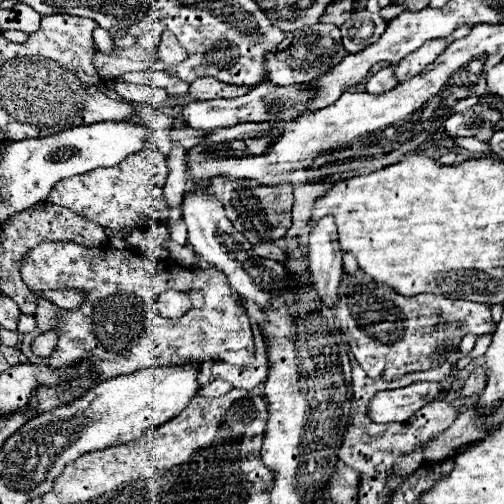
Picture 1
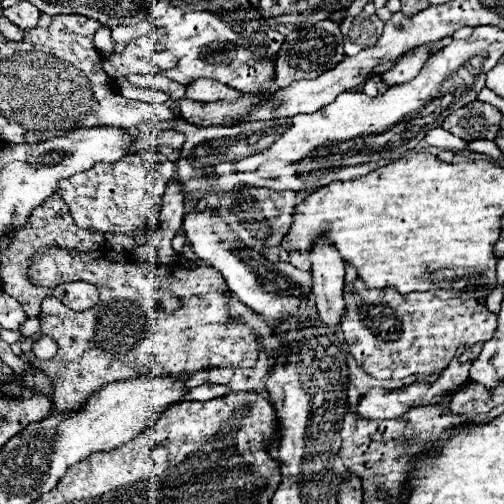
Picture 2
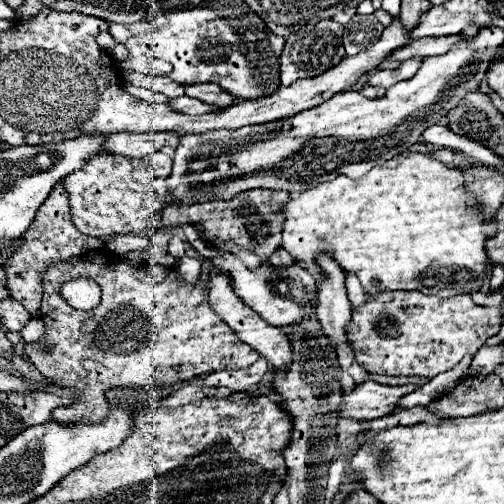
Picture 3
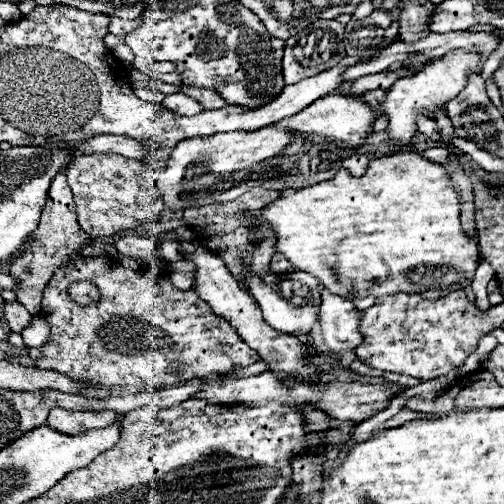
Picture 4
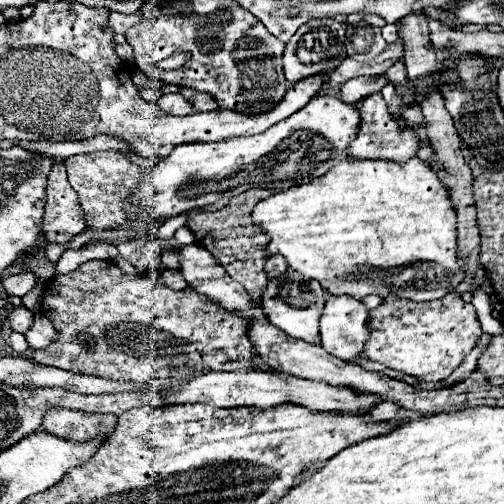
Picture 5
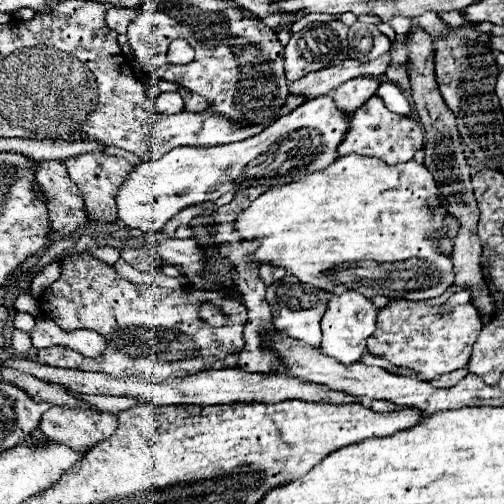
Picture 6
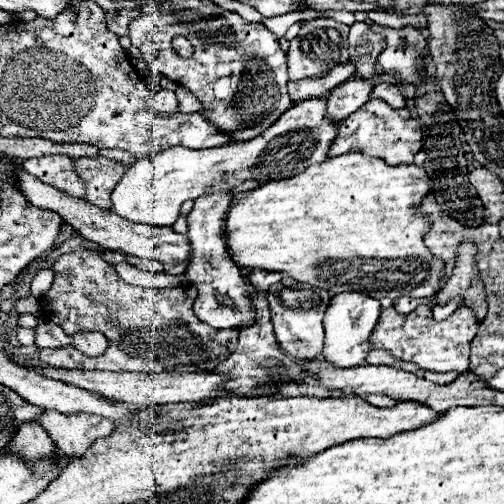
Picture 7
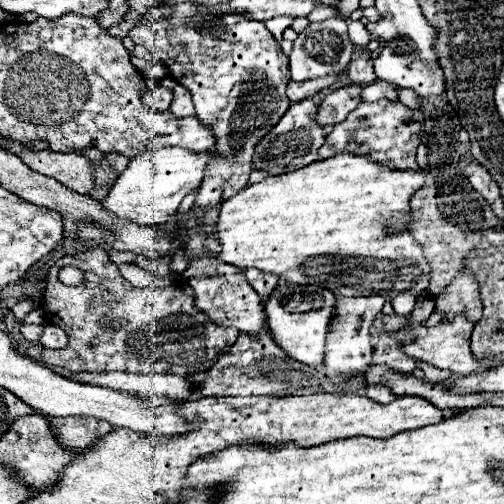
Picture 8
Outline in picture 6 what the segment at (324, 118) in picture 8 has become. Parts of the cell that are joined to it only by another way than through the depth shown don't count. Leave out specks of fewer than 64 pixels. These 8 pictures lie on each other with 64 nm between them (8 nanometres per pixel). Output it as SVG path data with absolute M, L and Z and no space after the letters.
M352 78L334 90L334 102L342 112L354 114L370 96L376 94L380 80L376 78Z

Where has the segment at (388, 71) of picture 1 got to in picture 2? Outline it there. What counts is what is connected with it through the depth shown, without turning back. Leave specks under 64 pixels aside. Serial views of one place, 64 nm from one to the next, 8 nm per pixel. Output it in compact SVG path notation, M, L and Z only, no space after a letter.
M370 76L370 78L366 80L366 84L364 84L364 90L362 90L362 92L364 92L364 94L368 94L368 96L384 94L384 92L386 92L386 84L382 84L380 76Z

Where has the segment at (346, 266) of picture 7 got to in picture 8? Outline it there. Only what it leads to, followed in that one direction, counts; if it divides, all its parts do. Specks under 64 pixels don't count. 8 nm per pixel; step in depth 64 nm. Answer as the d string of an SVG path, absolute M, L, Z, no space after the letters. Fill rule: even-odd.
M336 154L328 160L318 160L312 162L300 170L288 172L288 174L278 174L278 176L266 176L262 182L258 184L250 184L246 188L242 188L240 192L236 192L232 198L224 200L220 204L220 214L218 214L218 222L214 224L216 230L216 238L222 246L222 250L218 254L212 254L214 258L232 264L240 270L246 270L250 266L262 270L262 272L270 272L276 274L280 278L284 278L290 284L314 284L314 286L324 286L328 290L332 290L336 296L370 296L370 294L388 294L390 298L394 298L400 292L410 292L412 296L422 296L426 286L428 286L428 262L422 256L422 248L418 248L418 242L412 236L400 236L400 240L386 240L388 234L398 234L406 230L408 224L408 216L410 216L410 198L412 192L416 188L420 188L424 184L424 174L422 172L412 172L412 170L392 170L380 164L374 164L372 160L364 158L364 156L354 156L354 154ZM386 224L392 226L392 230L386 230Z

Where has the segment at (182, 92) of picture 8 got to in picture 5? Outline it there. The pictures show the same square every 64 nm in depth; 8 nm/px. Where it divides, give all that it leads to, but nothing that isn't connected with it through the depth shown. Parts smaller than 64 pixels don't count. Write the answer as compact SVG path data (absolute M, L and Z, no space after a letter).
M192 92L190 94L190 104L192 104L192 110L194 112L206 112L206 110L216 110L216 102L210 94L200 94L200 92Z

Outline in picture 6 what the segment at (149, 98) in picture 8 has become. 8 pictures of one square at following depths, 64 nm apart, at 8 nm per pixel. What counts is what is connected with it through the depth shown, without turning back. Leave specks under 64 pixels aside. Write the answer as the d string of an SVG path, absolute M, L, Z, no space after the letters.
M162 92L156 98L156 108L158 112L164 112L164 114L178 114L184 110L184 102L178 92Z

